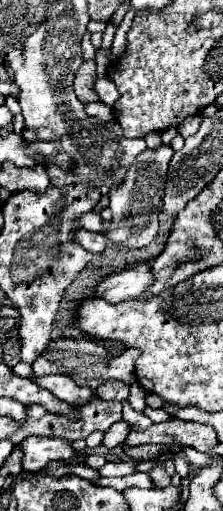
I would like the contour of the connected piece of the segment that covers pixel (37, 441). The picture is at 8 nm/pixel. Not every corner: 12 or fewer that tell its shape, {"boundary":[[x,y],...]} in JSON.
{"boundary":[[28,436],[18,444],[22,470],[40,472],[52,460],[76,456],[60,438]]}

